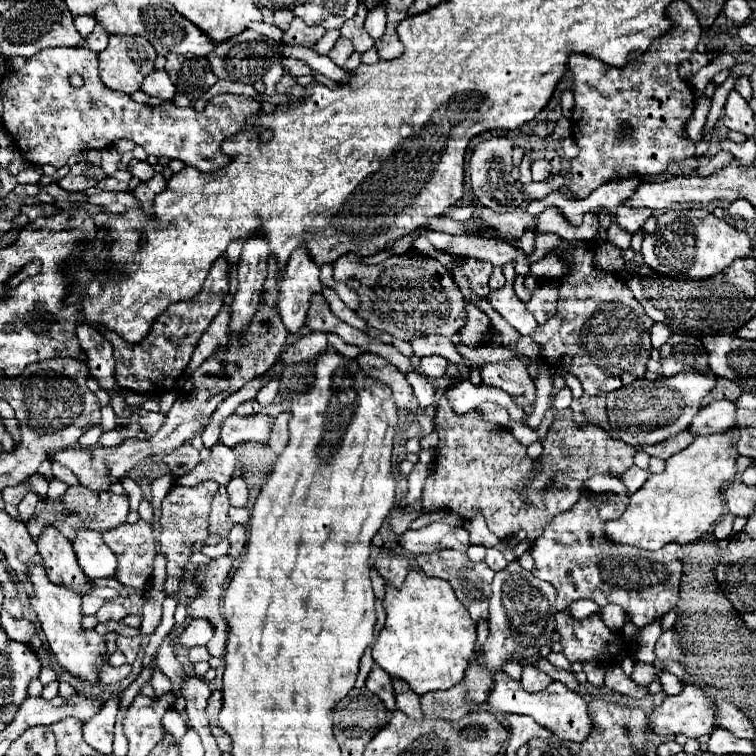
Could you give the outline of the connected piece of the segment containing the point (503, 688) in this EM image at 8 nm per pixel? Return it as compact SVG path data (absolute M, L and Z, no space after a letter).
M494 673L494 689L490 689L490 697L484 701L486 709L496 709L496 713L518 713L518 715L530 715L536 719L536 723L550 729L560 739L568 741L584 741L592 729L592 721L588 717L586 701L580 699L578 693L570 693L568 687L564 687L560 681L552 681L548 689L542 693L526 693L520 685L520 681L510 679L506 673Z

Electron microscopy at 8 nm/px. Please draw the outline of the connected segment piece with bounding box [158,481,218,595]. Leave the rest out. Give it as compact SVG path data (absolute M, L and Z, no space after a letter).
M204 481L194 487L174 485L162 499L158 543L160 543L162 555L168 561L168 579L164 583L164 591L168 595L178 593L178 587L180 587L178 579L182 575L184 565L188 563L188 557L192 555L192 545L196 545L198 541L206 541L210 535L210 529L208 529L210 527L210 503L212 503L216 491L218 491L216 481Z

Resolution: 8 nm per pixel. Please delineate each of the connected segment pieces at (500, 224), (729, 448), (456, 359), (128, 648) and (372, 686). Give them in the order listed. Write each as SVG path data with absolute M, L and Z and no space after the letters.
M478 207L474 217L482 219L484 225L488 225L494 231L494 237L498 239L520 239L526 229L536 229L538 219L532 217L524 209L508 211L508 213L494 213L492 209Z
M732 429L728 433L696 437L690 447L672 455L666 461L666 469L660 475L650 475L646 479L646 483L636 493L630 495L630 503L628 503L624 515L616 521L606 523L606 535L610 537L610 541L614 541L618 545L632 545L632 547L638 547L644 551L658 551L668 543L686 545L686 543L706 535L710 531L710 527L724 513L720 489L724 485L728 485L736 475L736 457L738 457L736 441L738 441L738 437L740 437L740 433L736 429Z
M422 335L422 337L414 337L410 341L414 355L416 357L428 357L428 355L442 355L446 357L450 363L466 363L464 357L460 357L460 353L456 351L454 343L450 337L444 335Z
M120 635L120 637L116 639L116 647L124 653L126 663L132 665L134 659L136 659L136 655L138 655L138 649L140 649L140 637L130 639L130 637L122 637L122 635Z
M378 665L372 667L372 671L370 671L368 679L366 679L366 687L384 701L384 705L386 705L386 709L390 713L396 711L394 691L392 691L392 677L386 671L382 671Z

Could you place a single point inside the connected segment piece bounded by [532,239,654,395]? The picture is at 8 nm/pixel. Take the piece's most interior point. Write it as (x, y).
(603, 332)

